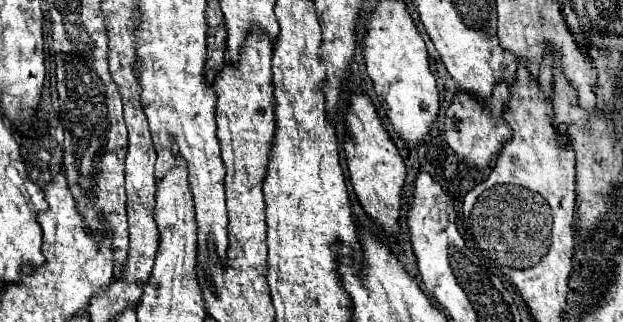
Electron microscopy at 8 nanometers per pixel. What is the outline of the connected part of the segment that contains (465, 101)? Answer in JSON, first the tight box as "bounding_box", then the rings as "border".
{"bounding_box":[445,82,511,168],"border":[[[499,82],[489,100],[477,100],[473,94],[469,92],[455,92],[453,102],[447,108],[447,120],[445,120],[445,138],[447,144],[453,148],[453,152],[457,154],[459,160],[463,160],[465,164],[473,166],[473,168],[487,168],[497,152],[499,146],[503,146],[509,138],[511,138],[511,128],[509,124],[503,120],[503,108],[507,102],[507,94],[509,94],[509,86],[505,86],[503,82]]]}

